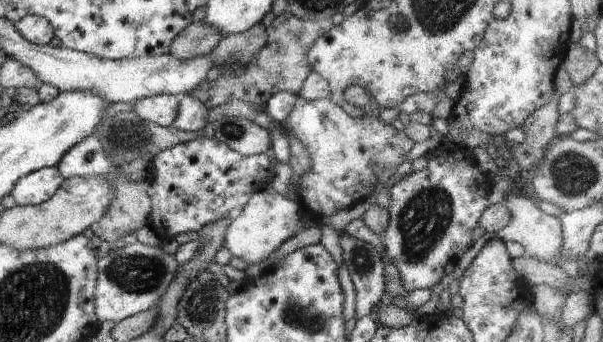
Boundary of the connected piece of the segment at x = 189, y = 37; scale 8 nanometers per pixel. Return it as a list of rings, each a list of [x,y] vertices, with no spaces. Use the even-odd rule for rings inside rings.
[[[203,20],[184,28],[171,43],[169,53],[179,60],[209,56],[210,52],[222,41],[222,35]]]

